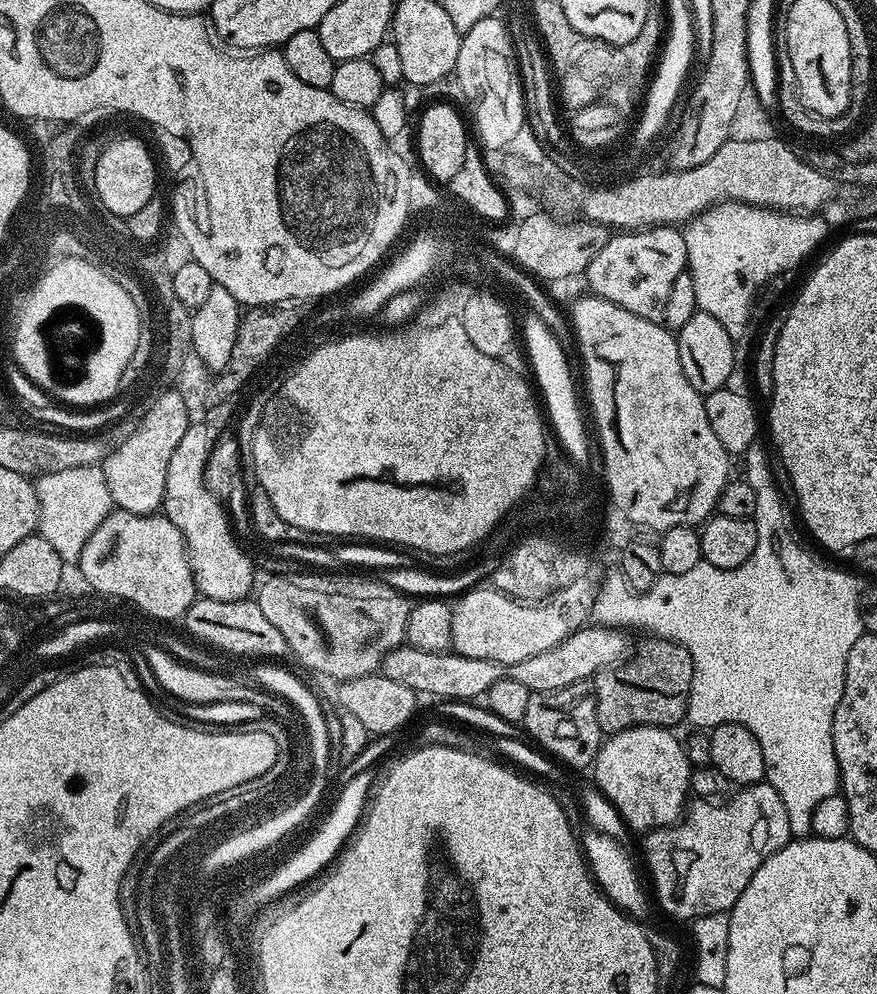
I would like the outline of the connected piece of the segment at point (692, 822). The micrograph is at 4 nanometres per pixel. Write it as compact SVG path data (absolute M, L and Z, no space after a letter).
M766 782L759 784L749 784L741 787L731 793L732 801L729 804L720 804L724 802L713 802L708 798L700 798L695 802L687 805L683 817L674 824L669 824L667 828L653 828L651 832L643 837L644 840L644 860L648 863L648 872L652 875L652 888L656 891L656 900L661 904L660 908L664 912L679 913L680 916L692 916L693 913L699 913L702 916L706 914L714 914L715 912L731 913L732 908L738 902L738 898L742 894L742 890L746 890L746 886L750 886L750 878L754 878L754 874L758 870L758 866L762 866L762 862L766 858L770 858L779 848L785 848L793 839L790 830L790 818L786 806L782 802L782 798L778 798L778 790L774 790L774 786L770 786Z

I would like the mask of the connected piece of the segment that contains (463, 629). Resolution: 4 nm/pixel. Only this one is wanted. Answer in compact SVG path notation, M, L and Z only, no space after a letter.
M575 578L568 592L556 600L556 608L539 610L517 608L508 603L506 594L495 596L492 592L477 592L473 596L461 595L452 608L452 648L457 656L486 658L502 665L534 658L534 654L558 646L577 628L585 627L592 615L596 590L595 583Z

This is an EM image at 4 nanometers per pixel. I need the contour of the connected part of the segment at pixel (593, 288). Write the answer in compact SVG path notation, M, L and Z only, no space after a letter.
M679 227L624 230L619 234L609 235L606 246L602 246L598 254L594 254L586 273L587 291L598 298L606 298L606 302L614 302L614 306L622 306L622 310L630 310L630 314L638 314L638 318L660 322L664 318L664 307L666 298L670 298L670 289L678 279L678 274L686 270L687 263L686 242Z

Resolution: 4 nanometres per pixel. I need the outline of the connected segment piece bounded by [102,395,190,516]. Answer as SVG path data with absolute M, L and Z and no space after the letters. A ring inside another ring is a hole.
M165 396L151 414L139 417L136 431L113 447L102 461L106 486L113 505L121 512L151 516L161 511L166 494L166 466L190 423L189 401L184 396ZM189 414L189 417L188 417Z

